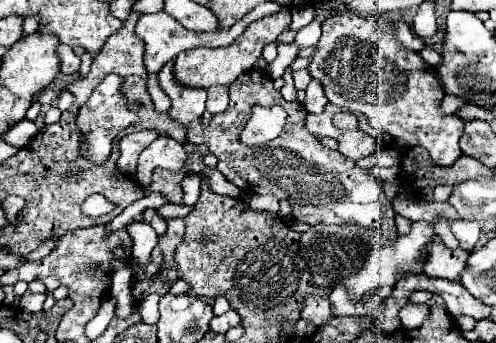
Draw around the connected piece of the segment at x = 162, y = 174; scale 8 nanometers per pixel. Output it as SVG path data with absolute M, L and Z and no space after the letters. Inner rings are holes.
M155 170L153 178L151 178L151 184L143 188L143 194L149 196L151 192L157 192L167 202L181 204L181 198L183 198L181 178L185 178L185 176L183 174L173 174L173 172L167 172L167 170Z

